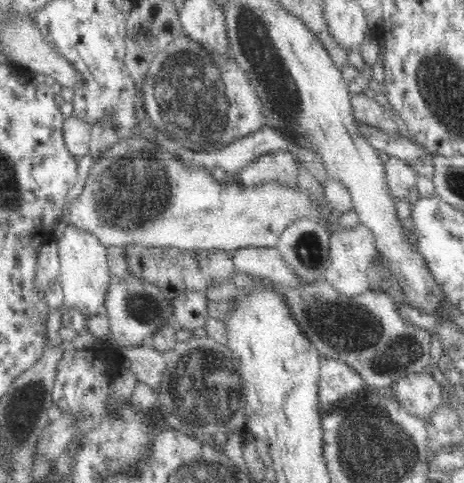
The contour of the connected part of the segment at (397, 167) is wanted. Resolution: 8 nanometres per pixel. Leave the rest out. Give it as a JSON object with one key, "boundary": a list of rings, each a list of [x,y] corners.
{"boundary":[[[389,155],[385,163],[382,163],[382,168],[388,195],[398,200],[415,193],[417,173],[413,172],[407,161]]]}

